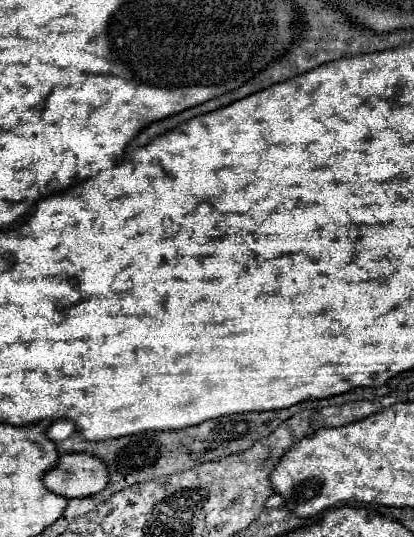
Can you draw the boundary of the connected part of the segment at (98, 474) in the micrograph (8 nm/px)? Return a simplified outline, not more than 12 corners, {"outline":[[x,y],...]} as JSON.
{"outline":[[63,454],[43,484],[63,498],[85,498],[109,482],[89,454]]}

